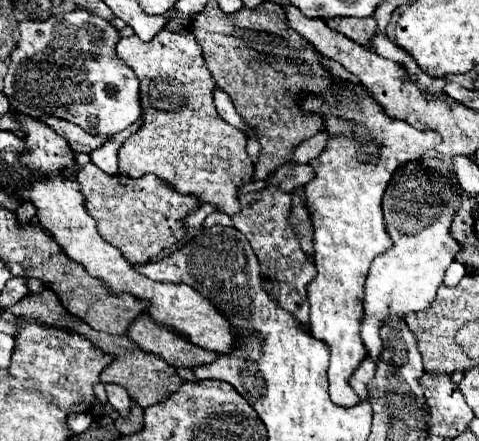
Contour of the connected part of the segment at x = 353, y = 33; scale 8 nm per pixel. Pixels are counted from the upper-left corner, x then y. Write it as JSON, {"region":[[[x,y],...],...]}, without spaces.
{"region":[[[372,16],[370,18],[328,18],[326,22],[332,30],[346,34],[360,46],[368,46],[370,38],[376,32],[376,20]]]}

